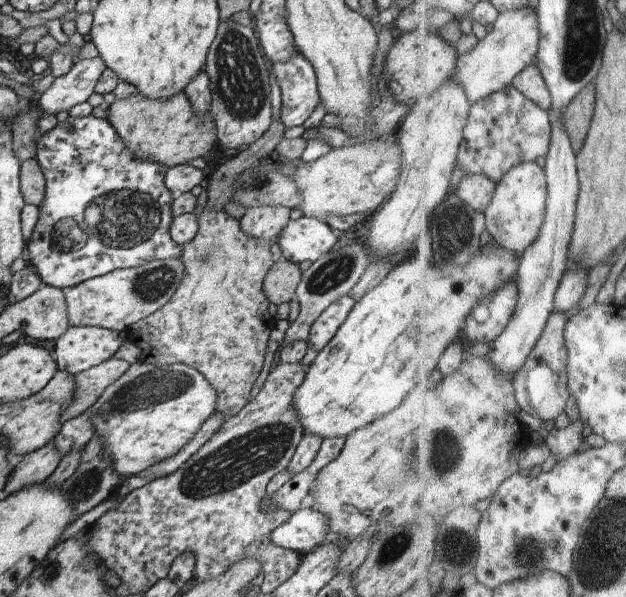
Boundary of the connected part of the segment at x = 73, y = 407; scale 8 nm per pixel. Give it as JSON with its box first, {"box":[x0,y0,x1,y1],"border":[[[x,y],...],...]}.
{"box":[61,357,131,419],"border":[[[112,357],[101,365],[75,374],[75,391],[69,404],[61,411],[62,419],[76,418],[88,410],[98,397],[131,367],[126,361]]]}

